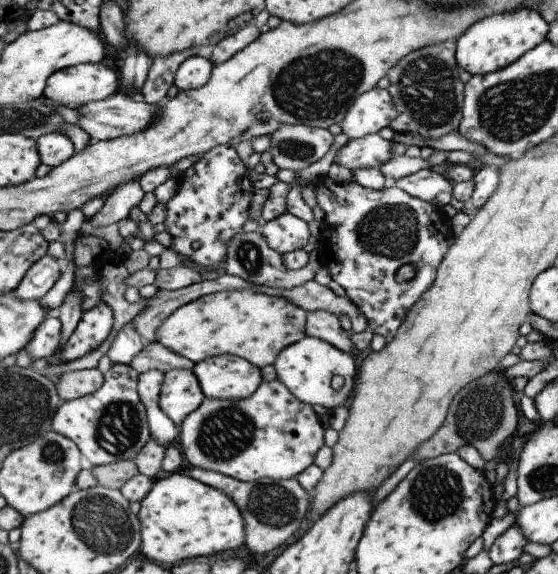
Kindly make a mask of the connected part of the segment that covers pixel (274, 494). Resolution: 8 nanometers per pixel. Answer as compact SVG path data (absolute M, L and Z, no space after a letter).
M192 469L192 477L204 481L216 489L222 489L228 493L228 497L236 502L243 513L245 528L247 529L245 546L251 555L266 555L280 545L284 545L298 529L305 529L304 521L308 515L312 494L306 491L297 478L276 482L272 479L257 479L252 483L243 482L239 479L203 469Z

